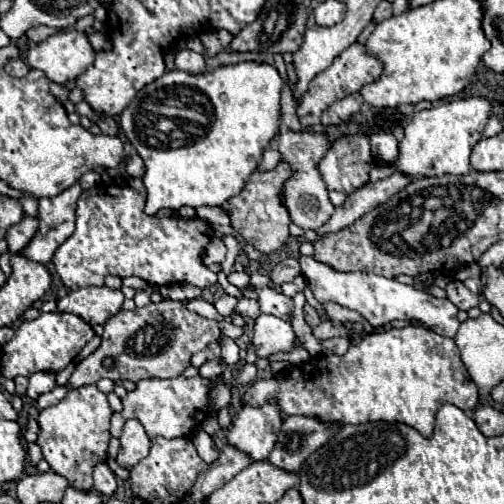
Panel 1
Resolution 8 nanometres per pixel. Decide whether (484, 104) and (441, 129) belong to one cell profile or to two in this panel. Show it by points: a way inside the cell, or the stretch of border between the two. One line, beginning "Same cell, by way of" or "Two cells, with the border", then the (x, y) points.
Same cell, by way of (473, 124)

